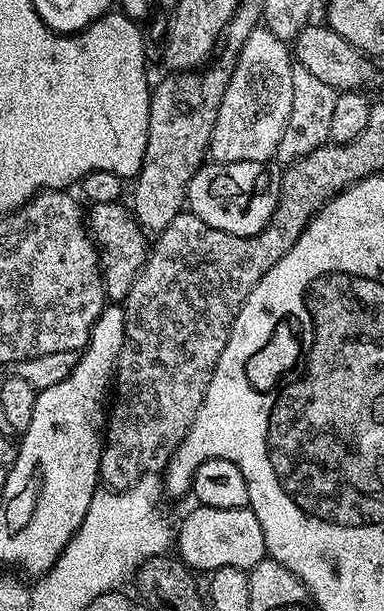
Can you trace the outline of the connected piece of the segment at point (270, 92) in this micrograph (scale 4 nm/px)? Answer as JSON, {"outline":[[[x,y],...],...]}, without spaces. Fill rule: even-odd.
{"outline":[[[258,27],[247,35],[241,52],[237,54],[237,66],[227,83],[219,115],[215,119],[215,131],[208,151],[213,161],[269,161],[276,154],[287,115],[291,115],[291,71],[294,64],[290,46],[275,39],[269,29]]]}

